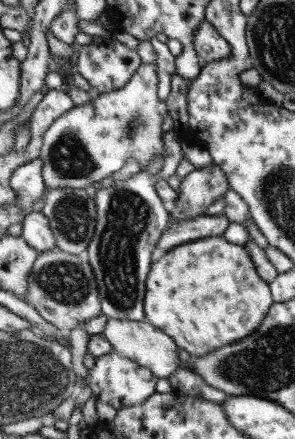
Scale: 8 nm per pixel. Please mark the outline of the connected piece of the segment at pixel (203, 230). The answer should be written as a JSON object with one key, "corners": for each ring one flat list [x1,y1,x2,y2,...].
{"corners":[[202,215,188,220,174,220,158,241,153,254,153,262,158,262,174,247,206,237,224,234,231,220,225,215]]}

